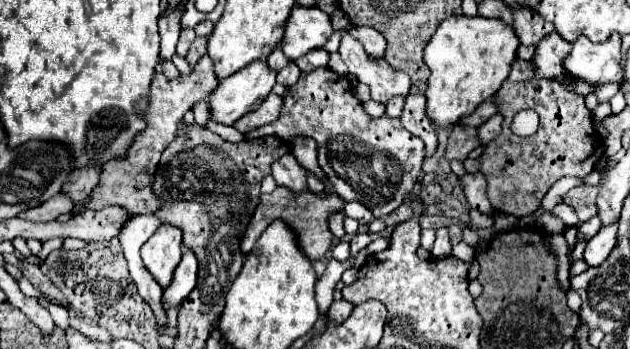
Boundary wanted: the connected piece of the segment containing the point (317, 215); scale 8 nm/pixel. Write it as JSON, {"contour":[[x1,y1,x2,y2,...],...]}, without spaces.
{"contour":[[278,186,272,194,260,194,260,202,258,202,258,206,248,222,248,230,244,232,244,238,242,238,242,250,248,254,252,250,252,246,256,244,256,240,260,238,262,230,266,230,274,220,284,220,284,224,288,224,288,228,292,228,298,234,296,240,298,240,298,246,302,248,302,252,310,260,318,260,332,246,332,232,328,230,328,216,334,210,342,210,342,208,344,208,344,202,334,192,332,194,312,194,310,190,306,190,302,194,294,194,294,192]]}

